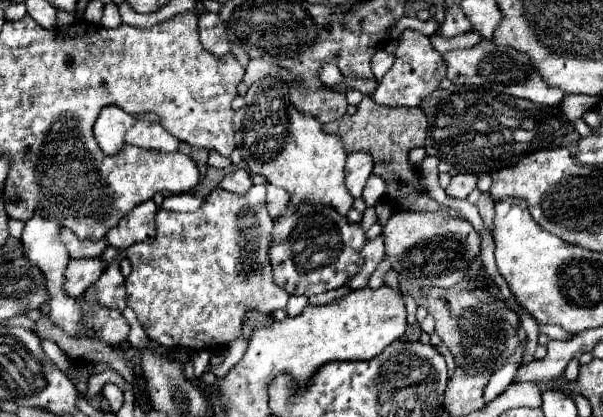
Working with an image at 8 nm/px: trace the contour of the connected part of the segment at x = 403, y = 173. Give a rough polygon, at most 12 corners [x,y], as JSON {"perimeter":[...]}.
{"perimeter":[[364,96],[354,116],[324,132],[346,154],[370,152],[398,210],[446,210],[428,198],[408,160],[424,146],[420,108],[378,106]]}

